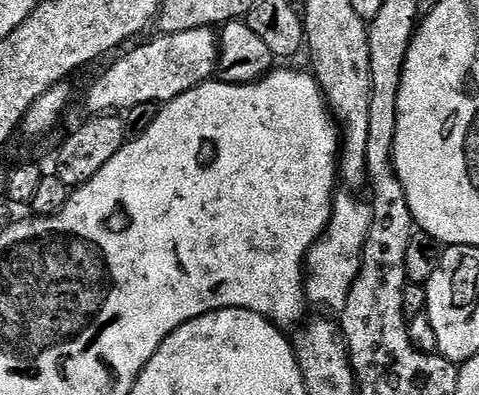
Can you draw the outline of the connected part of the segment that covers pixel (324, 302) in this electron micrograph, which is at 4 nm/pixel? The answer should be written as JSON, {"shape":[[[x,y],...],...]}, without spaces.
{"shape":[[[348,189],[335,192],[332,219],[328,222],[328,228],[317,237],[316,244],[309,249],[306,260],[304,294],[307,302],[317,303],[333,313],[343,309],[350,297],[350,288],[360,272],[366,237],[370,233],[371,206],[352,195],[355,194]]]}

